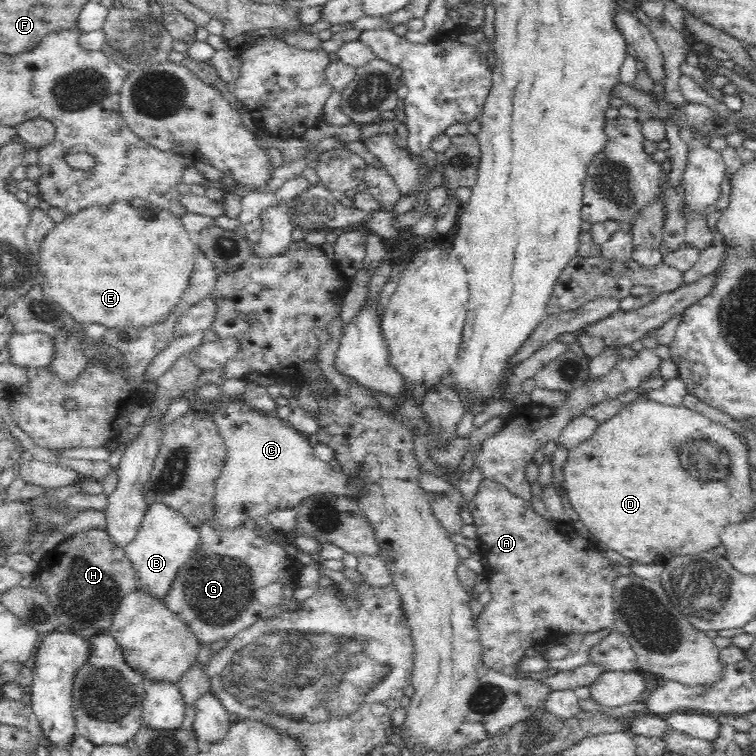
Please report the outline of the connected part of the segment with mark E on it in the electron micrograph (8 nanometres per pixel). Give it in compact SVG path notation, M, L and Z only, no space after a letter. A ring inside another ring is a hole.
M143 198L120 200L114 204L106 204L106 206L90 206L86 210L80 210L78 214L66 215L64 220L56 223L55 227L44 237L39 250L38 283L45 295L57 302L63 310L68 312L69 316L72 316L80 324L102 324L107 329L116 327L150 328L154 324L167 320L167 317L176 311L182 294L186 292L186 288L190 284L197 246L190 241L188 233L180 222L180 218L174 216L169 210L159 208Z

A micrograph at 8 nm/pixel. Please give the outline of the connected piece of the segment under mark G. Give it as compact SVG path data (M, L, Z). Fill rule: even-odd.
M214 516L200 524L200 528L200 546L191 560L180 568L163 603L185 620L201 645L210 645L216 640L232 640L238 632L259 620L302 608L302 602L294 601L299 564L276 542L264 541L265 537L278 534L276 529L266 531L256 527L249 530L240 526L234 531L226 531L218 527ZM274 582L285 586L283 600L278 606L265 608L256 601L255 593Z

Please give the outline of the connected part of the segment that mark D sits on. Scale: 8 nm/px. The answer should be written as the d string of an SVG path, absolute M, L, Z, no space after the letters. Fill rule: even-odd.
M650 399L634 400L618 414L600 423L592 436L568 451L563 465L565 490L580 521L601 547L610 548L626 560L642 565L666 565L674 556L720 547L724 526L743 522L747 514L755 510L748 452L747 443L734 429L699 412L683 405L669 406ZM696 472L700 472L700 479L704 482L726 481L730 488L704 490L692 478Z

